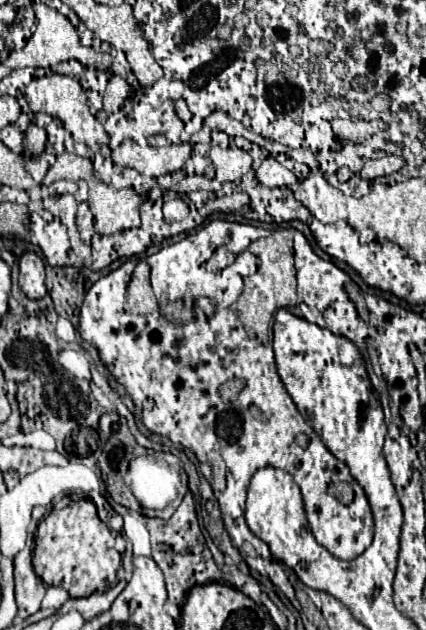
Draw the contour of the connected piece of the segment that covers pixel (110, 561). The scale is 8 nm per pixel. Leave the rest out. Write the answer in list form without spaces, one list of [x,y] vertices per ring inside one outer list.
[[[88,499],[72,501],[64,509],[54,509],[48,517],[42,519],[38,525],[38,535],[36,535],[36,547],[34,547],[34,571],[36,575],[46,583],[54,587],[62,587],[70,593],[70,597],[90,597],[96,591],[106,591],[112,589],[118,583],[118,569],[120,569],[122,557],[114,549],[114,535],[104,525],[98,515],[96,515],[96,505]]]

